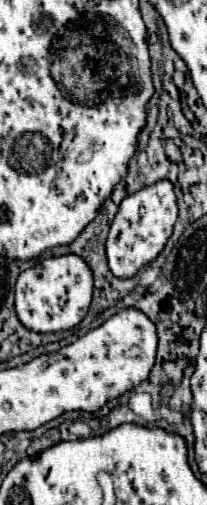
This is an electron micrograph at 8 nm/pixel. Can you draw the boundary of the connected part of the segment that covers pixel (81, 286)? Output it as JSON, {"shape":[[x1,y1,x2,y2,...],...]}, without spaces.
{"shape":[[78,254,46,258,24,270,16,282,16,314,34,332,62,332,78,326,92,302,94,278,88,262]]}

